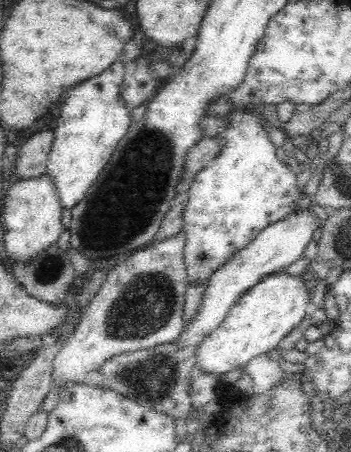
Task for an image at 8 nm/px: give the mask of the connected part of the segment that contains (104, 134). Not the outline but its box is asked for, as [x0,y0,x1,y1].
[46,58,134,209]

